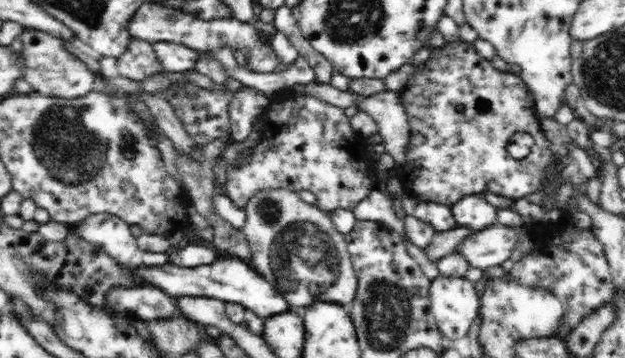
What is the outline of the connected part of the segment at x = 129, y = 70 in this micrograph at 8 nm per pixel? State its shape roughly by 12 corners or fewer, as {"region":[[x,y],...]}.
{"region":[[131,39],[116,61],[120,76],[145,80],[167,72],[152,44]]}

